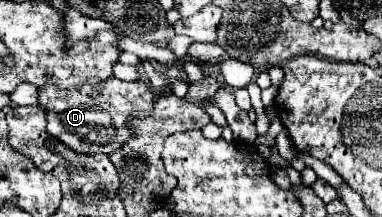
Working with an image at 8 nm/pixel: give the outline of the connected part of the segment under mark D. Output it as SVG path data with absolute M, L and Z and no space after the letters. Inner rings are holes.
M111 77L111 81L103 81L103 85L91 85L83 83L71 89L59 89L57 85L45 85L45 89L39 89L39 105L47 109L47 131L75 149L77 153L103 153L109 155L117 149L121 149L129 135L127 119L133 111L151 111L153 103L159 97L165 97L171 93L171 85L147 85L143 79L139 81L121 81L117 77Z

